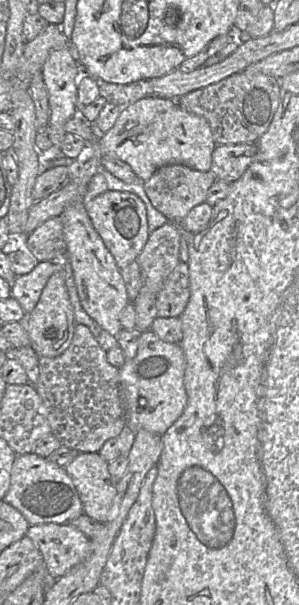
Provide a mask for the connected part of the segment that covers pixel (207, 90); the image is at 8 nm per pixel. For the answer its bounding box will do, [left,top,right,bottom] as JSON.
[178,67,279,145]

